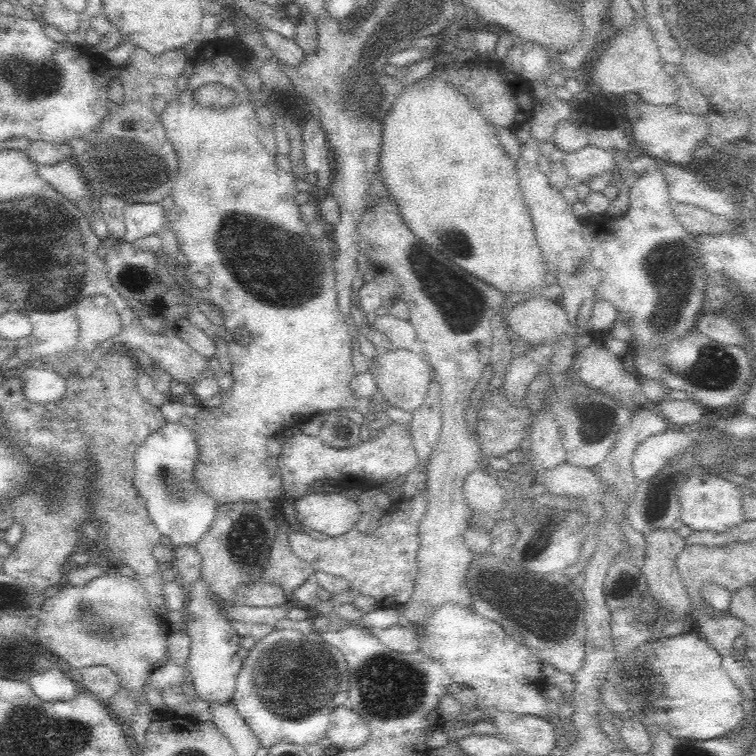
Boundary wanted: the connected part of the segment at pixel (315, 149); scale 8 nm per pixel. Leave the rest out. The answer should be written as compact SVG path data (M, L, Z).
M308 116L302 122L302 144L307 173L312 172L316 175L318 191L327 192L332 180L332 168L328 158L326 132L316 116Z

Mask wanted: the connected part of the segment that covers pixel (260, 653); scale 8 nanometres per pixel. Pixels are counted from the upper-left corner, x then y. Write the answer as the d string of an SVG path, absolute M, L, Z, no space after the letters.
M277 628L260 638L243 659L231 702L238 710L238 715L250 725L260 744L266 748L280 742L303 746L316 744L330 728L331 713L346 704L349 675L343 655L336 646L326 643L322 634L313 631L302 634L297 628Z

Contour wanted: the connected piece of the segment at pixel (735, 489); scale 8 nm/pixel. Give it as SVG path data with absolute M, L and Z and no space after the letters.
M691 474L686 484L678 492L680 518L682 524L690 526L692 531L724 532L730 527L745 521L741 498L746 488L742 488L729 478L720 478L714 474Z

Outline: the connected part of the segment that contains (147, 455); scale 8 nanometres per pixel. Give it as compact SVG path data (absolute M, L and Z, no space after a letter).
M167 422L158 432L153 432L148 436L148 440L144 440L142 448L136 450L134 456L134 476L133 483L140 496L145 500L148 506L148 516L160 534L164 534L170 538L170 544L173 547L181 544L195 545L201 536L209 529L212 520L216 516L218 505L222 502L216 502L209 494L206 496L202 492L201 486L194 482L193 470L198 458L197 442L193 433L192 426L184 426L180 422Z

